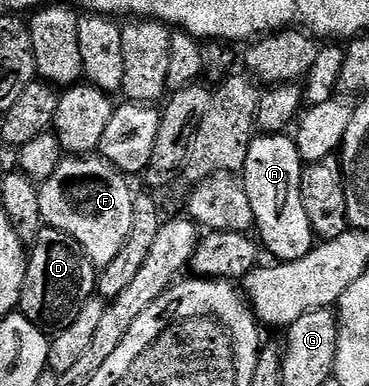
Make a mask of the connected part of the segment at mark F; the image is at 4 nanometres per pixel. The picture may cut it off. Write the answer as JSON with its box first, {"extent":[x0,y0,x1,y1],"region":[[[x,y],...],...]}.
{"extent":[39,155,134,265],"region":[[[99,155],[65,156],[54,175],[39,186],[43,224],[74,238],[93,265],[108,265],[122,251],[134,219],[134,192],[128,181],[125,174]]]}

